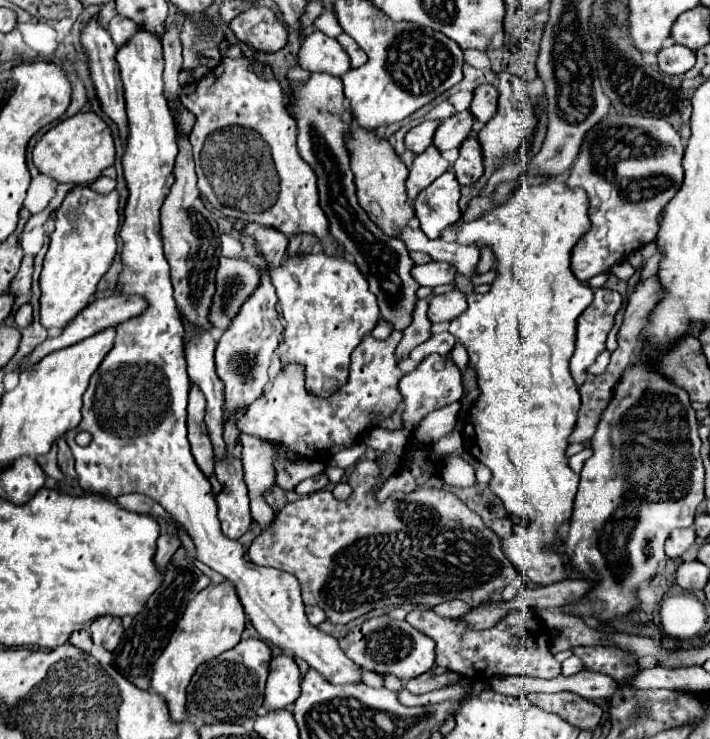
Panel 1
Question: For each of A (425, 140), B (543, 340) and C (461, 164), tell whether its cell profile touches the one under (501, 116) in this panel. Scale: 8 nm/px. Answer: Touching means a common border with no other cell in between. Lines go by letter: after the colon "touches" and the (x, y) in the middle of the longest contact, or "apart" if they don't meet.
A: apart
B: touches (513, 150)
C: touches (481, 145)

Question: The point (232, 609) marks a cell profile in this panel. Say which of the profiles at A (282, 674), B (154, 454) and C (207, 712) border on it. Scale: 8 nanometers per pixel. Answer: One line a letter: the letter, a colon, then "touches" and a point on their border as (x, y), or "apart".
A: apart
B: touches (241, 604)
C: touches (199, 666)

